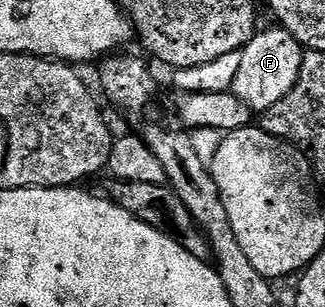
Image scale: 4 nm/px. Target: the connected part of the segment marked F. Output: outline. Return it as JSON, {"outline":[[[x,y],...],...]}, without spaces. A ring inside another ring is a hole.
{"outline":[[[263,30],[254,33],[241,51],[239,72],[231,87],[231,93],[243,100],[243,104],[247,104],[254,112],[270,110],[275,104],[279,104],[279,100],[283,100],[283,96],[287,96],[287,92],[291,92],[293,85],[299,80],[303,57],[303,47],[286,30]]]}

